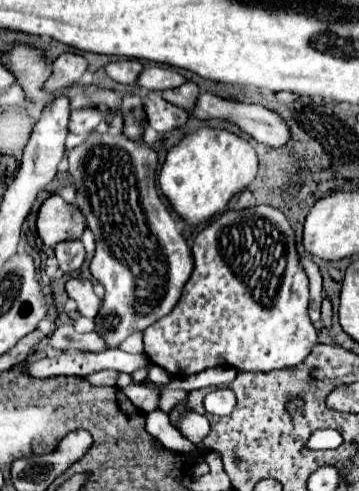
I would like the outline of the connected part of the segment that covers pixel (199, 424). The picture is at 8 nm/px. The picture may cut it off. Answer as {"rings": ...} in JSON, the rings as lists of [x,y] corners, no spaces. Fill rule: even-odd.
{"rings":[[[188,414],[180,420],[180,432],[182,436],[186,436],[188,440],[192,440],[198,450],[202,450],[202,438],[208,434],[208,418],[200,416],[200,414]]]}

